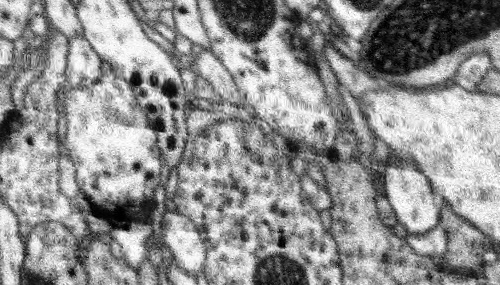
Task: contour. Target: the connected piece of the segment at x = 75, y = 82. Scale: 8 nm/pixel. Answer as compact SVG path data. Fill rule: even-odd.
M82 34L70 41L70 62L66 75L72 88L95 86L103 76L104 58Z

